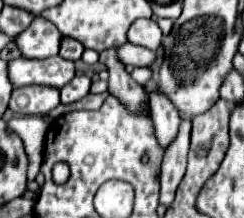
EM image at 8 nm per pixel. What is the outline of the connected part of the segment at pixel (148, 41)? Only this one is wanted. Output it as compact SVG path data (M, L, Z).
M137 19L127 33L127 41L135 45L143 45L149 49L157 49L161 45L161 29L155 19Z

